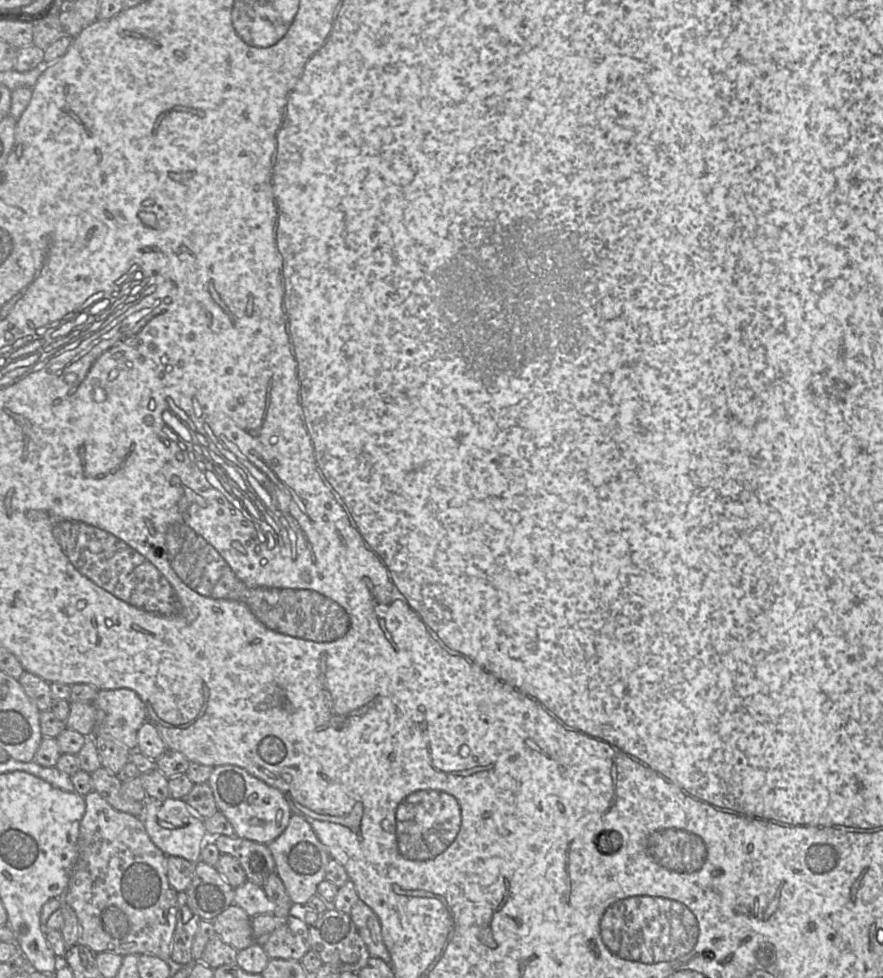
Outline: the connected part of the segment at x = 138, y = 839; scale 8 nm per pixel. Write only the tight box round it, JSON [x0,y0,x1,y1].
[63,791,178,960]

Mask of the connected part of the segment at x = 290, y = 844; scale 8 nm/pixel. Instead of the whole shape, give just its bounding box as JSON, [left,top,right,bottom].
[267,814,331,909]

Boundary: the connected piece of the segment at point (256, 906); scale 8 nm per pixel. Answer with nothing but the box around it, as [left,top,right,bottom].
[234,881,291,918]

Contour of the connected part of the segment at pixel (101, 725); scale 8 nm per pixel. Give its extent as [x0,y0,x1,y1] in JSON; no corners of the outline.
[92,689,147,750]

